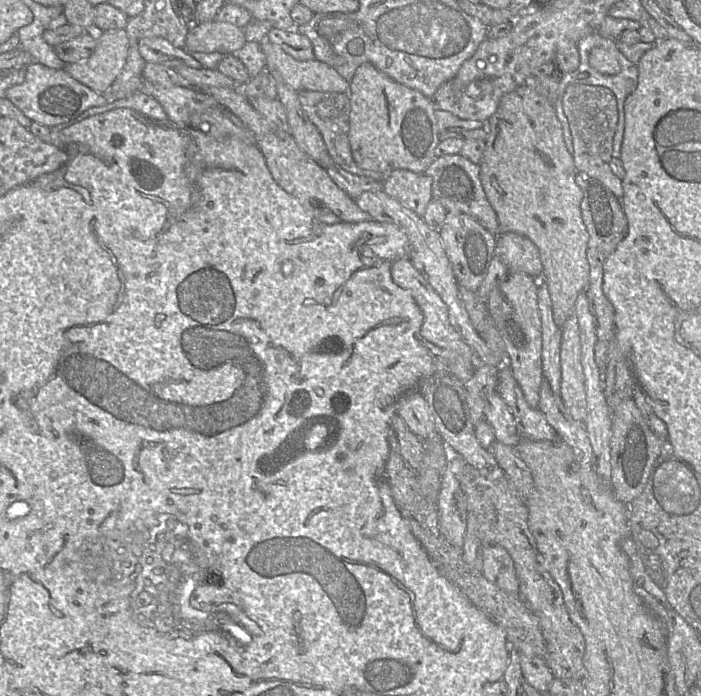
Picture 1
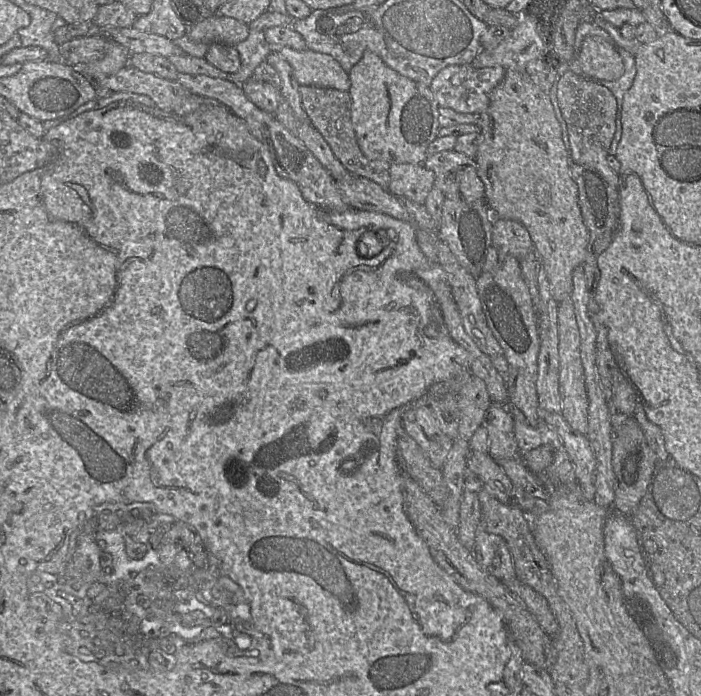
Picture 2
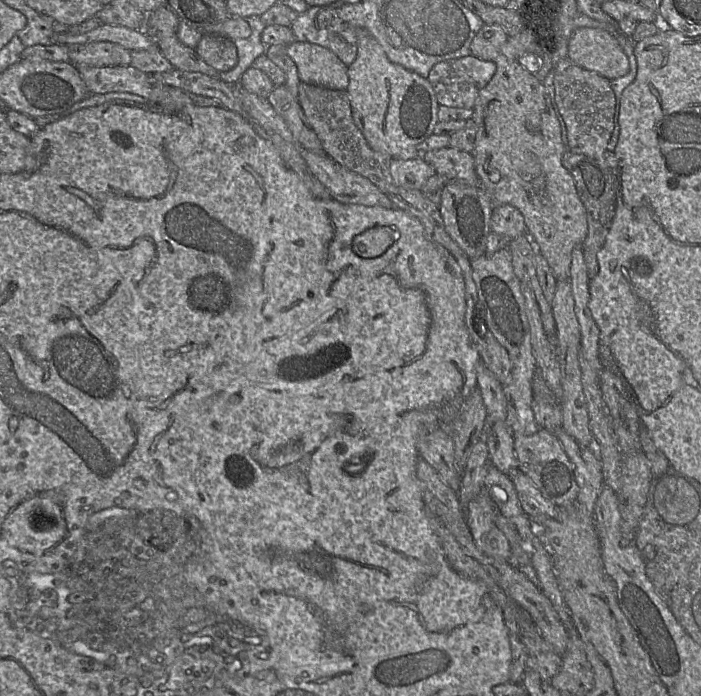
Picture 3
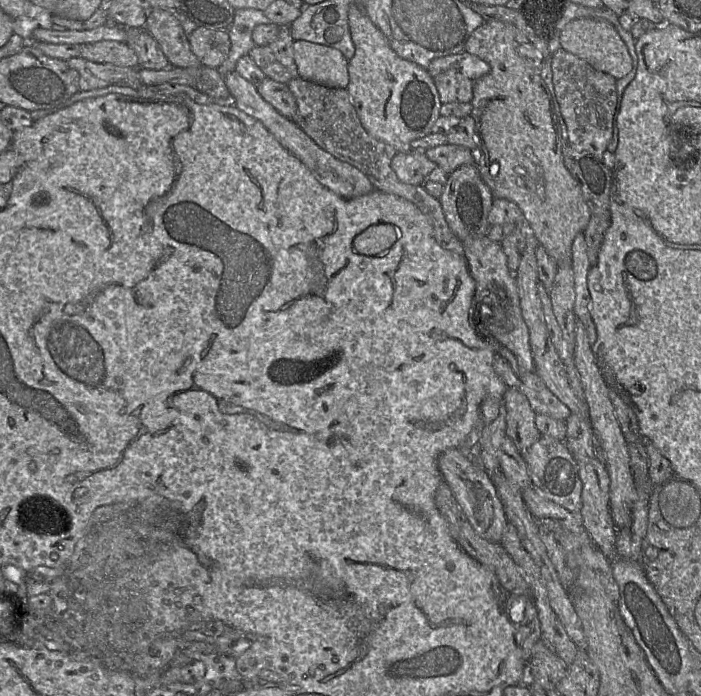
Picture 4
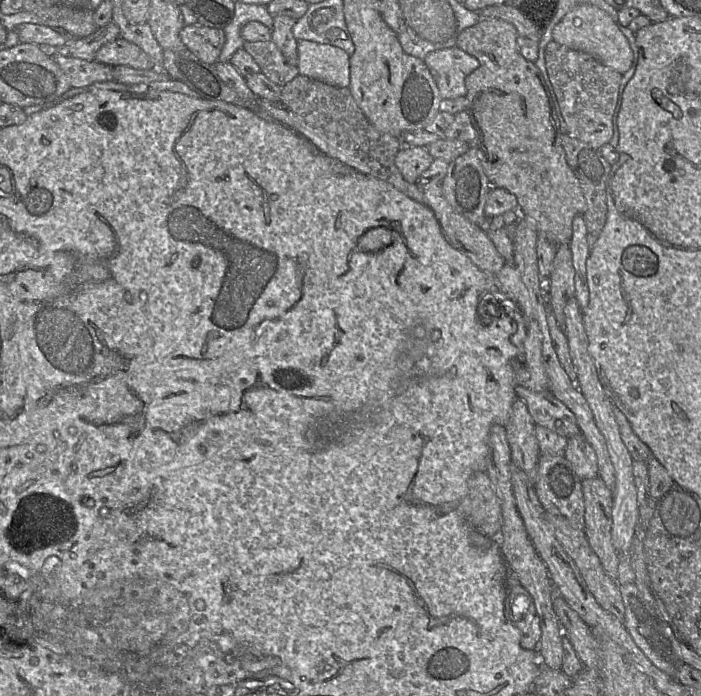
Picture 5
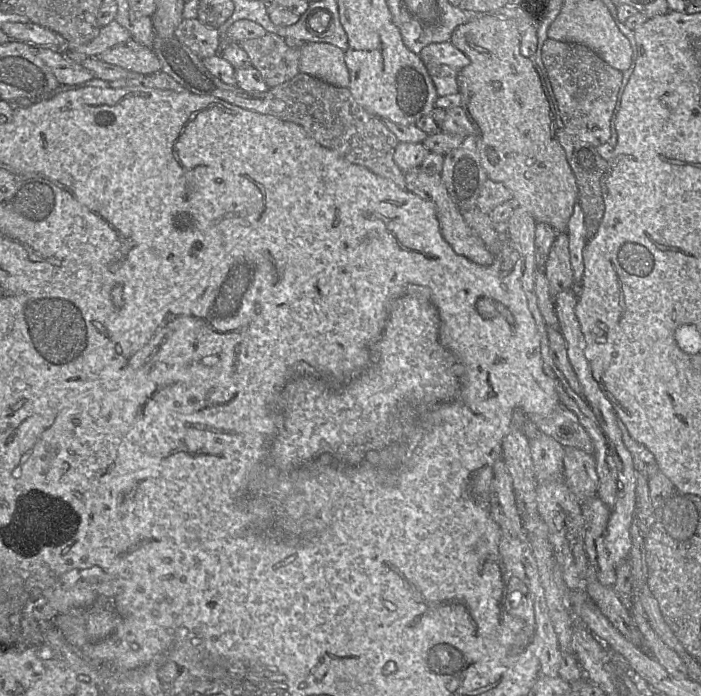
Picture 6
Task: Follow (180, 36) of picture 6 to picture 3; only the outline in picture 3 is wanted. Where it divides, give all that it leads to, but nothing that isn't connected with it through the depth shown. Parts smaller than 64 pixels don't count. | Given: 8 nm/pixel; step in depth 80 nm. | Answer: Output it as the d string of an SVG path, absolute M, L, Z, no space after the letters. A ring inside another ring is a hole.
M203 33L195 52L219 73L231 70L238 62L234 42L218 34Z

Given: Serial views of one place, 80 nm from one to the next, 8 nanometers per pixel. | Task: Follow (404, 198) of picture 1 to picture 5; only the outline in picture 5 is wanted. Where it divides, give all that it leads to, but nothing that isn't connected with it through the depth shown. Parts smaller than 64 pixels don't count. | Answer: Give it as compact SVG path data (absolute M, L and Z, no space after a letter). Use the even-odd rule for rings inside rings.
M402 146L395 157L395 166L409 183L418 183L434 158L425 147Z

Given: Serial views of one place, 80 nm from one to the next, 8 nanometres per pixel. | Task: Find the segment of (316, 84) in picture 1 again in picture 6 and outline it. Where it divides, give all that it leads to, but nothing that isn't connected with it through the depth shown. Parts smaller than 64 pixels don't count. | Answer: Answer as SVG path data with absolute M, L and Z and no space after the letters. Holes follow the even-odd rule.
M305 42L299 49L299 71L337 87L349 86L345 52L329 43Z

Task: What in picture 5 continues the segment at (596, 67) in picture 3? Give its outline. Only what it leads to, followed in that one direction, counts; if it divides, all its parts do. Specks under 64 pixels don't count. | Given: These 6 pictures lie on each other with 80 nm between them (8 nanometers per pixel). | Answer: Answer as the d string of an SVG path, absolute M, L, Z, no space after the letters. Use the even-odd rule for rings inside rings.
M579 4L571 9L554 27L553 40L571 49L590 54L605 66L624 74L631 65L633 54L627 38L611 16L592 4Z

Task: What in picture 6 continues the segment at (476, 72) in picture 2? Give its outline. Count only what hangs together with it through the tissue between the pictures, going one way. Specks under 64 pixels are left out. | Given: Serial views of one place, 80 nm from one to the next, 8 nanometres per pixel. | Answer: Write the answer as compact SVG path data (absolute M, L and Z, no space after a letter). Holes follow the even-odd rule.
M450 41L431 43L420 54L439 96L459 93L457 76L470 59Z

